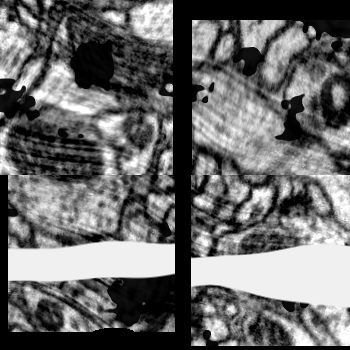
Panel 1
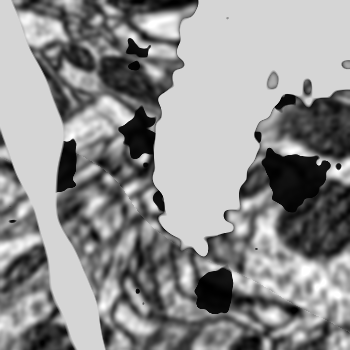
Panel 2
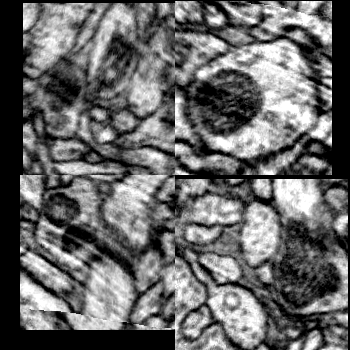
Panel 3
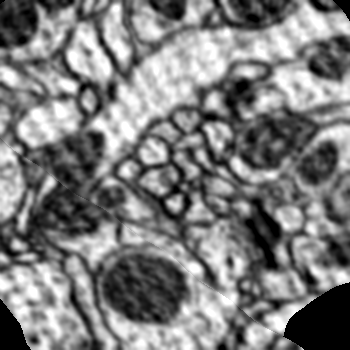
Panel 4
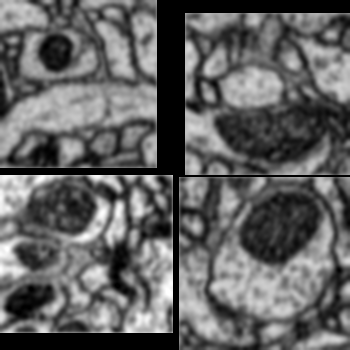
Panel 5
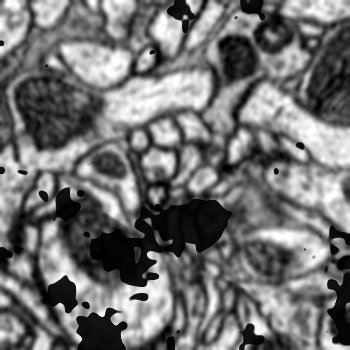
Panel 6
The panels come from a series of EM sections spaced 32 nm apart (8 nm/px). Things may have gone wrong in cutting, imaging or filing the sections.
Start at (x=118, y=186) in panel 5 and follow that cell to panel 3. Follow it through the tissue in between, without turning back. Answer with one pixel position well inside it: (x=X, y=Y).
(x=174, y=246)

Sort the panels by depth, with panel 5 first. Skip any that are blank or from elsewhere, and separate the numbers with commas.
5, 4, 1, 3, 6, 2

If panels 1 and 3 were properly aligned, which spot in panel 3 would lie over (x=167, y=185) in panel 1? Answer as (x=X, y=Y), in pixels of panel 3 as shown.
(x=218, y=16)

